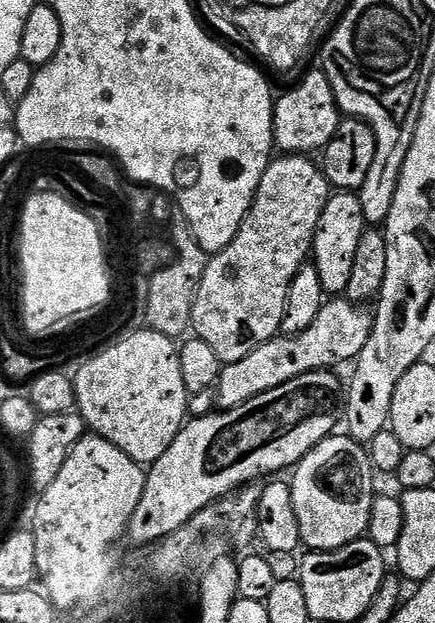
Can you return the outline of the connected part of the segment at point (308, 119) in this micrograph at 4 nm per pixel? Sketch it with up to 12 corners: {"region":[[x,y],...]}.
{"region":[[322,68],[275,103],[275,149],[315,155],[341,120]]}

